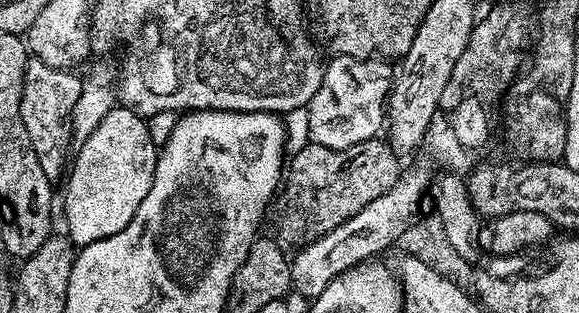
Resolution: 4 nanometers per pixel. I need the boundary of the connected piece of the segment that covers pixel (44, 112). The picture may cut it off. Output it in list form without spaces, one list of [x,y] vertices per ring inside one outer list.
[[[36,59],[28,60],[25,67],[25,83],[19,104],[21,119],[25,123],[25,131],[29,131],[29,143],[33,143],[33,151],[37,151],[37,163],[41,163],[41,171],[45,171],[52,183],[64,180],[73,153],[71,116],[73,107],[77,107],[77,99],[81,99],[84,82],[84,78],[77,74],[70,69],[51,67]]]

